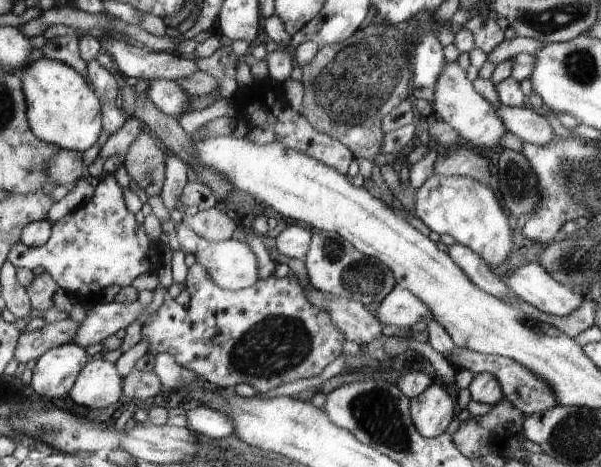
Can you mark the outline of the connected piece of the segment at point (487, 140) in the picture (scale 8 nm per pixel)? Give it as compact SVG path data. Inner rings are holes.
M457 61L453 64L448 62L447 66L443 66L443 76L439 76L432 107L433 112L445 120L461 139L474 147L494 148L501 144L500 140L508 130L508 126L498 115L498 110L475 90L467 78L466 71Z

